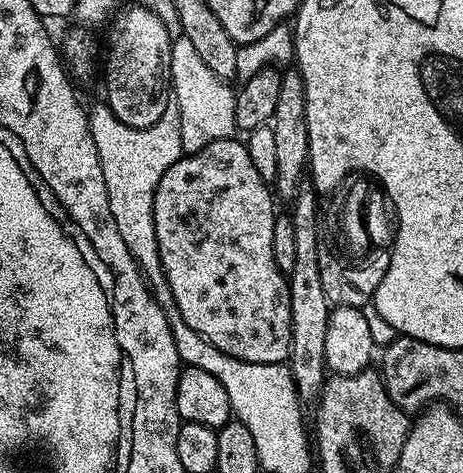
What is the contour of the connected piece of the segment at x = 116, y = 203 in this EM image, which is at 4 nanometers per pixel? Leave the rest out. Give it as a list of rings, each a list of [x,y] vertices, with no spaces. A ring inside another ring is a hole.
[[[171,95],[164,115],[160,115],[158,122],[147,129],[133,129],[120,123],[120,119],[116,119],[110,106],[105,103],[89,106],[88,116],[92,139],[96,143],[96,151],[104,171],[104,183],[116,231],[120,231],[124,247],[128,247],[128,251],[134,256],[134,262],[142,270],[143,278],[148,282],[158,304],[166,311],[173,310],[172,291],[166,282],[156,243],[154,192],[164,171],[168,171],[168,167],[172,167],[172,163],[176,163],[184,155],[177,101]]]

